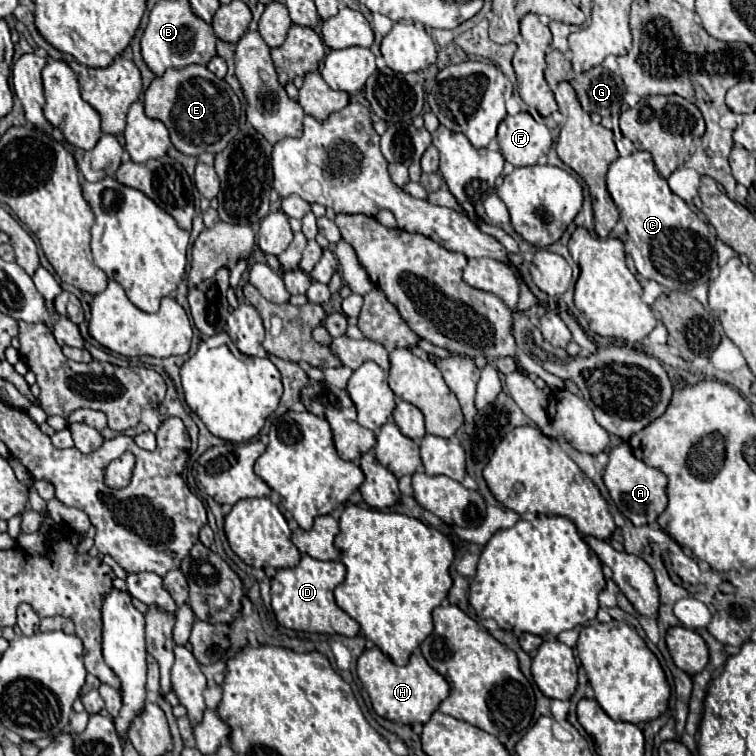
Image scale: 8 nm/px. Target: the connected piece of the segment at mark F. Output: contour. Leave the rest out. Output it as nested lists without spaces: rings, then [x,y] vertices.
[[[530,113],[506,117],[498,127],[498,143],[504,159],[514,167],[536,165],[540,155],[552,147],[552,137],[546,125],[536,123]]]

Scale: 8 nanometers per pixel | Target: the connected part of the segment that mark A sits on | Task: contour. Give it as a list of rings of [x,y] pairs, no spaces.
[[[624,441],[618,447],[610,449],[610,461],[604,471],[604,485],[620,509],[624,517],[628,517],[634,525],[644,525],[644,523],[654,523],[656,517],[666,509],[668,505],[668,495],[666,495],[666,475],[654,467],[648,467],[644,461],[636,459],[630,451],[630,445]]]

